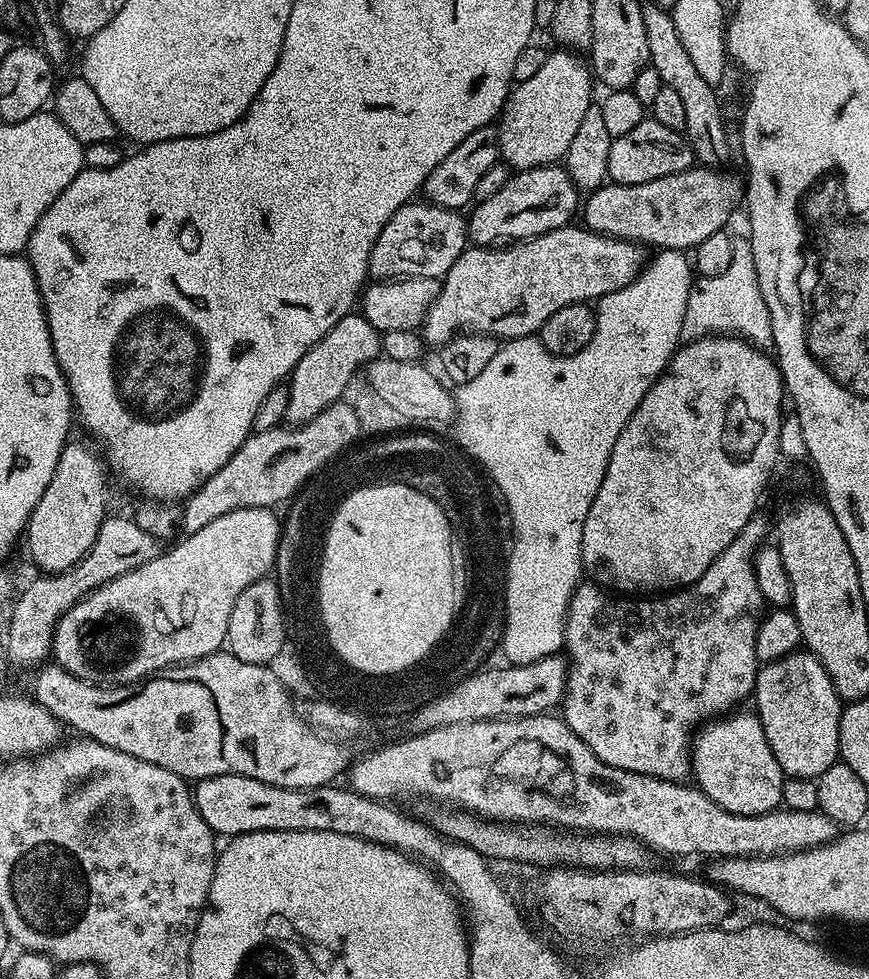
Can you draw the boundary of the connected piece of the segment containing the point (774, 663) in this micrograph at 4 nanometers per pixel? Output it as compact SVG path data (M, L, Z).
M797 650L777 660L767 661L756 674L755 700L754 711L762 722L766 742L770 742L770 750L774 750L774 758L778 758L778 766L785 777L815 780L817 776L830 770L832 764L837 763L840 755L838 726L842 701L834 690L834 682L830 682L830 674L826 674L822 662L818 662L813 652Z

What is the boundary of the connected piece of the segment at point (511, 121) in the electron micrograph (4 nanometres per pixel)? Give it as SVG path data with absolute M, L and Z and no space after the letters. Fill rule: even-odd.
M572 50L549 51L546 62L534 73L534 78L519 81L508 94L504 103L504 111L498 117L498 135L500 138L500 154L503 163L509 169L523 170L525 168L541 168L547 164L563 161L565 154L570 150L570 142L574 142L574 133L577 132L586 110L593 107L592 84L594 73L587 63L579 60L577 53Z

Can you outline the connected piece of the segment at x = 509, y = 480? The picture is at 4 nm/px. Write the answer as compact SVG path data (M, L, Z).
M662 248L655 253L656 257L649 259L641 268L640 273L622 290L614 290L601 296L596 312L596 333L594 338L578 354L573 356L555 356L547 352L542 342L535 336L523 336L517 340L505 340L500 345L498 354L482 369L482 374L470 382L459 385L454 392L454 421L456 420L456 436L459 447L474 454L479 461L488 464L490 474L496 475L499 484L504 484L506 499L512 500L512 517L516 523L516 532L520 532L520 544L516 544L512 555L512 583L505 584L506 608L504 610L504 638L502 653L509 665L529 664L538 662L547 656L557 655L564 646L564 623L568 617L570 598L576 585L581 583L582 569L582 526L586 522L586 514L590 514L590 502L598 494L598 486L602 486L602 478L606 474L606 466L610 462L610 454L614 450L614 442L618 442L618 434L630 422L630 414L638 410L638 402L654 386L654 382L668 368L672 355L676 353L682 341L682 320L686 318L686 300L694 281L694 264L687 251L678 248Z

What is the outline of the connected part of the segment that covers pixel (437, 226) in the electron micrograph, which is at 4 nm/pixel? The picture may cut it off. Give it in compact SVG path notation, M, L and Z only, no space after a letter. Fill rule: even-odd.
M427 202L403 204L382 226L374 250L370 250L368 275L372 278L442 278L458 262L458 258L469 247L468 222L457 209L443 208Z

